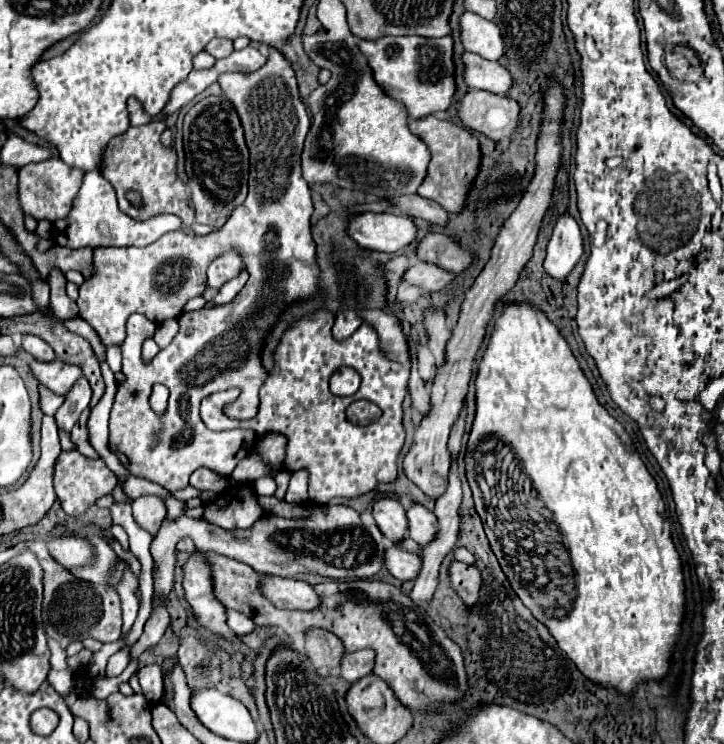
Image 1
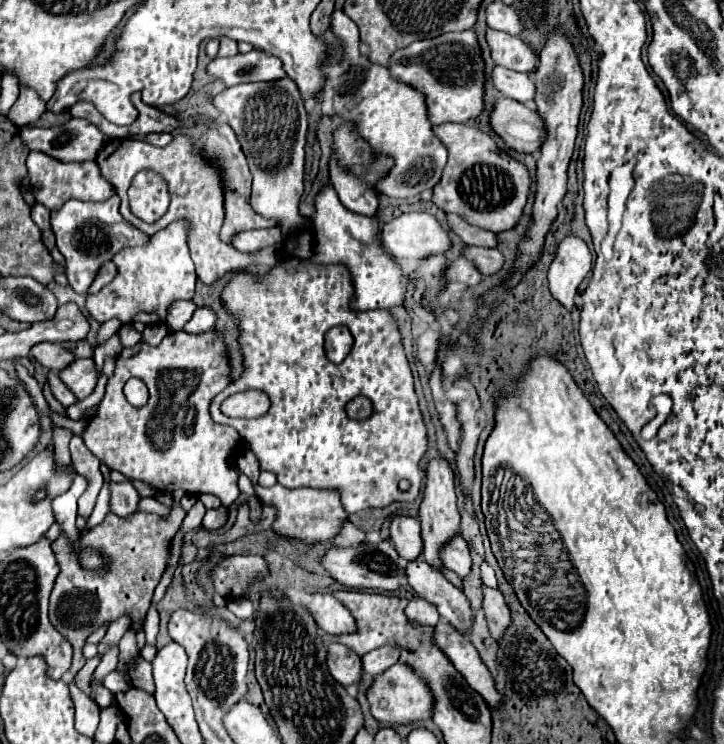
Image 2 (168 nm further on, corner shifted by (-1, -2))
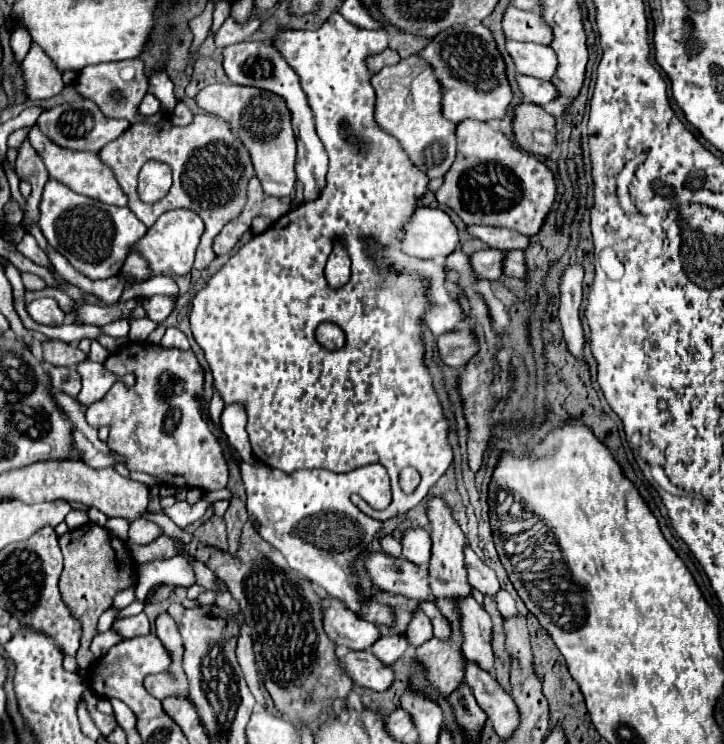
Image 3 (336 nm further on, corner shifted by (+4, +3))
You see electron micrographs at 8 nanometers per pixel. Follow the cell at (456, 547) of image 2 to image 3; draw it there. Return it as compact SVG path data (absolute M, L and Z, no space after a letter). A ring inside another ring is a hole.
M465 545L465 569L467 569L467 579L469 585L473 585L475 589L479 589L481 593L487 595L495 595L495 591L499 589L499 581L493 573L491 567L487 567L475 553L471 547Z

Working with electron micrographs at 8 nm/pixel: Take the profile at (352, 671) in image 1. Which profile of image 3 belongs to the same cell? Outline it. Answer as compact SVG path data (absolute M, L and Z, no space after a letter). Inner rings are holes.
M389 635L381 637L371 645L371 653L385 665L395 663L407 651L407 639L403 635Z

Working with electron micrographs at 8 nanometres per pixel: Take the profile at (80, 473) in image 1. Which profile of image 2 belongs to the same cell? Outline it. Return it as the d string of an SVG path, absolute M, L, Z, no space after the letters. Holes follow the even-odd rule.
M112 482L112 512L116 516L132 516L138 512L140 496L132 484L114 484Z

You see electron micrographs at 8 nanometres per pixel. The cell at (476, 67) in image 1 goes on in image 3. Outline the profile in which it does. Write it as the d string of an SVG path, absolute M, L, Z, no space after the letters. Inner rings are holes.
M517 75L517 85L523 93L523 97L535 105L545 105L555 99L555 87L551 81L527 77L527 75Z

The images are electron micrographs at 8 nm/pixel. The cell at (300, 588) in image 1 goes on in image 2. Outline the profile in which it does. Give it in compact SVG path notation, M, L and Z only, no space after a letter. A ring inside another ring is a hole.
M314 594L310 602L310 612L318 622L320 630L328 634L336 634L336 636L354 634L358 630L354 624L354 616L332 594Z

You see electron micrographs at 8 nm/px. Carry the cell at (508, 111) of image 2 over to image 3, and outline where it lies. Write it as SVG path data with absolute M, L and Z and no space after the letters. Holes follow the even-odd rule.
M521 101L513 109L513 135L515 143L533 155L551 155L557 141L555 117L543 111L539 105Z

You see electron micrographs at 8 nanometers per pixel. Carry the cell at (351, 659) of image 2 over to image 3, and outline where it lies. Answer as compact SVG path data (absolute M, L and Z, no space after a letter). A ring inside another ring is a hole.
M369 649L347 651L345 655L339 657L339 665L361 687L385 691L393 683L393 671L379 659L375 659L375 655Z

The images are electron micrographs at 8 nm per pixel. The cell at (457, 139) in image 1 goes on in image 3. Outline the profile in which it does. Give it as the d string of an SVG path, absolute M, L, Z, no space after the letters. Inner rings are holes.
M465 119L457 123L455 137L457 157L445 173L443 185L435 191L437 203L451 207L465 225L493 225L535 235L555 199L553 173L535 155L521 151L515 141L489 127L489 123ZM521 211L529 213L529 217L521 217Z

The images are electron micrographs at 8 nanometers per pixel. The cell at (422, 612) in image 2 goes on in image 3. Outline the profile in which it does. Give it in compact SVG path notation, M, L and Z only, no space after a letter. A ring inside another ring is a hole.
M419 607L413 609L413 619L411 619L411 623L407 625L405 637L407 637L407 641L409 641L411 647L419 647L421 643L425 643L427 639L433 637L433 633L431 633L431 623L429 623L429 619L421 613Z

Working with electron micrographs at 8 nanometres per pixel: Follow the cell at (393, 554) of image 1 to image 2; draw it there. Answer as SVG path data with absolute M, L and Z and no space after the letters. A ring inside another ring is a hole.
M414 560L406 566L408 584L420 598L434 604L442 618L446 618L456 630L468 632L474 624L474 610L462 590L450 584L440 572L432 570L426 562Z

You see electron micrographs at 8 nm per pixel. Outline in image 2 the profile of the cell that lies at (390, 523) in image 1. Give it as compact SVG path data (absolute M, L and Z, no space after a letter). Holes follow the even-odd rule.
M398 516L390 524L390 540L396 546L396 552L404 560L416 560L422 554L422 536L420 520L410 516Z

